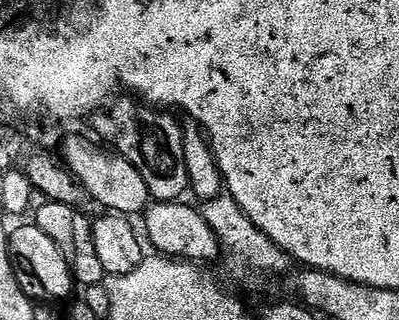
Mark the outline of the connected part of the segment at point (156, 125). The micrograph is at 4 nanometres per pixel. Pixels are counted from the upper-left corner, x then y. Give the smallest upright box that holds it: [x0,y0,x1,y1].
[91,99,189,201]

